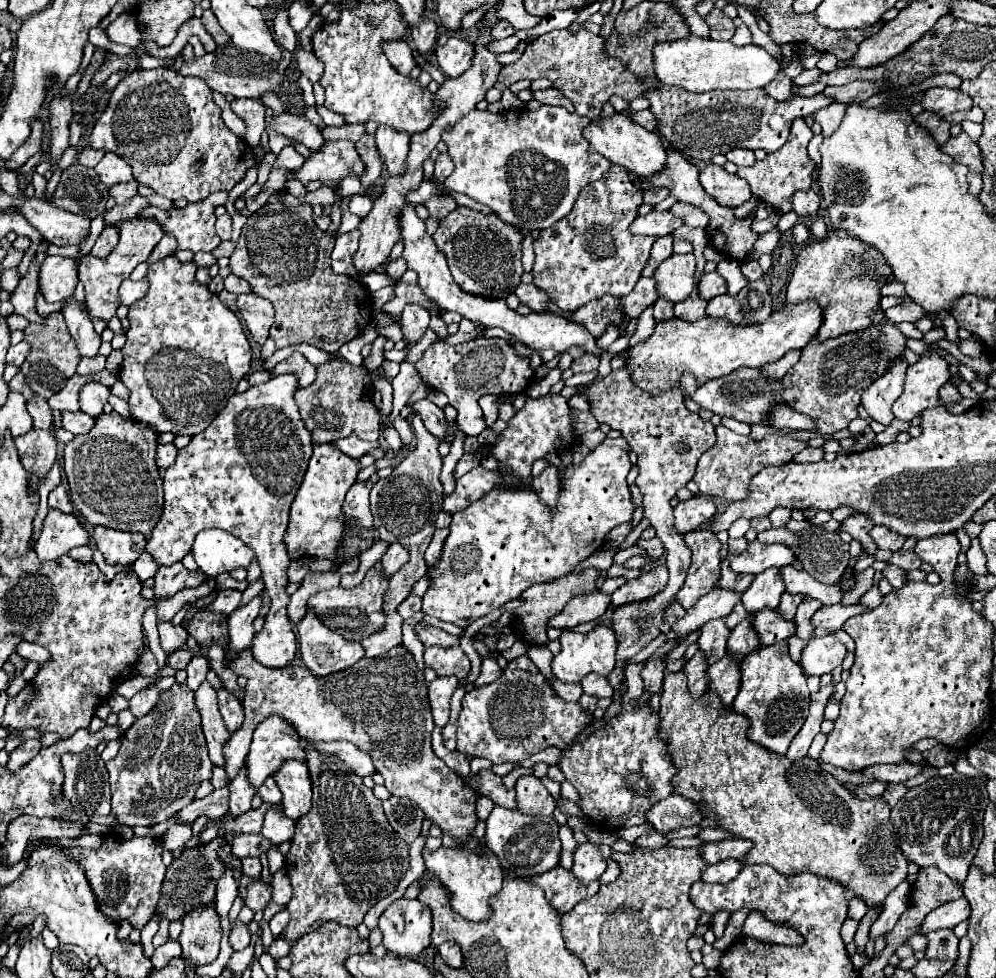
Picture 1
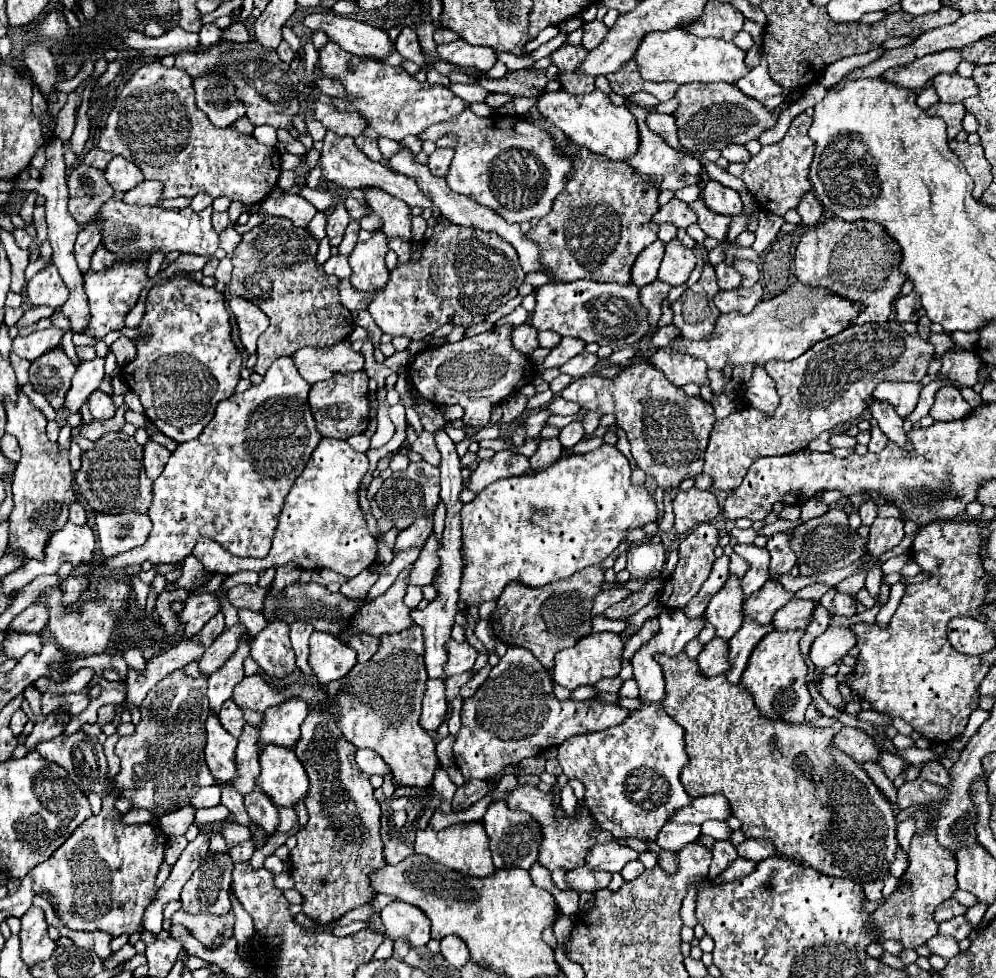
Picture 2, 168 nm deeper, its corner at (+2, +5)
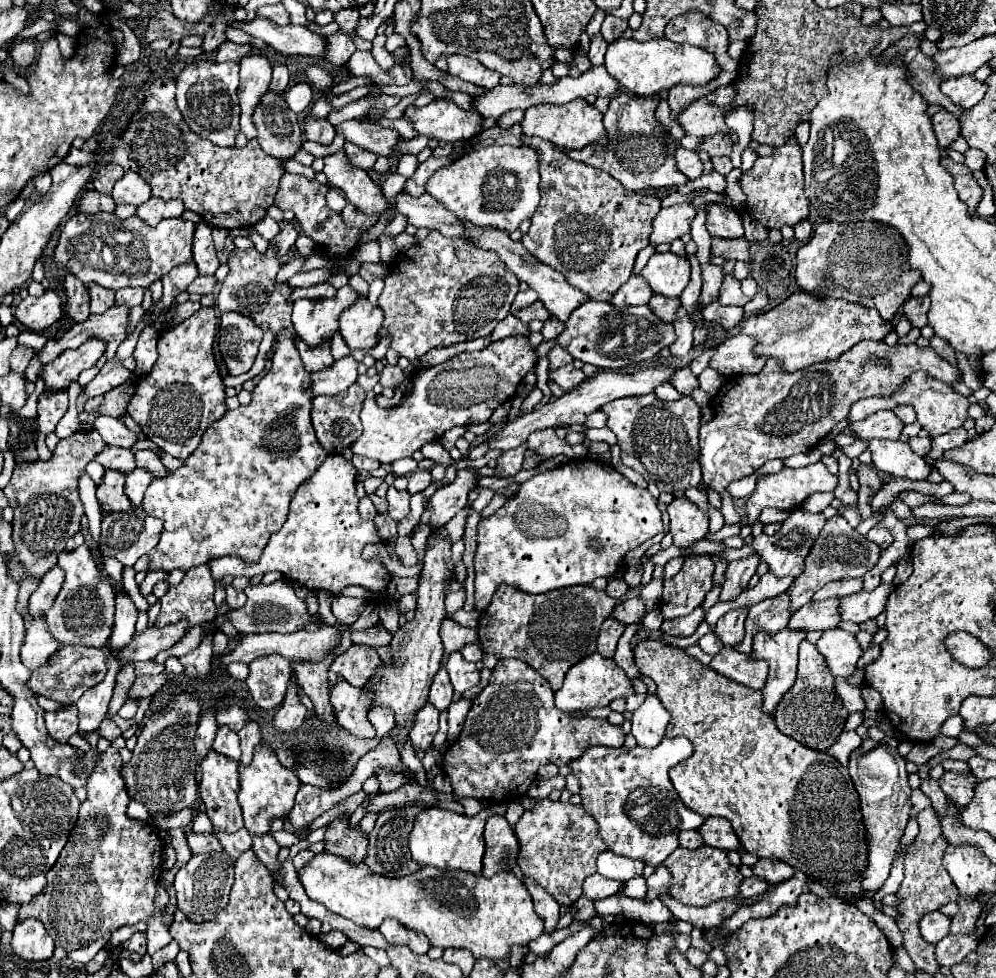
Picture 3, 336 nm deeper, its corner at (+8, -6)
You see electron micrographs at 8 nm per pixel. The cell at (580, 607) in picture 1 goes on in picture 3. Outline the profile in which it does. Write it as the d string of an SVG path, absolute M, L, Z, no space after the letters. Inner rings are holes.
M632 597L632 599L626 599L624 603L616 605L616 609L610 617L618 619L624 625L632 625L632 623L642 623L644 615L646 615L644 601L640 597Z

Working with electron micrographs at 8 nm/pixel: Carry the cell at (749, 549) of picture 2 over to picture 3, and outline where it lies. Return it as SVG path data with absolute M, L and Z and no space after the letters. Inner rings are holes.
M738 609L738 611L730 611L726 613L714 627L714 633L718 635L718 639L722 641L724 647L736 647L738 643L742 643L744 639L744 621L746 621L748 611L746 609Z

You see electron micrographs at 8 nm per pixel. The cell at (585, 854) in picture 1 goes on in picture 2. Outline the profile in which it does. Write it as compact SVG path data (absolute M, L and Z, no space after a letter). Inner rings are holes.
M608 842L608 844L596 844L586 854L586 866L604 870L604 872L620 872L626 862L636 860L638 852L620 844L620 842Z

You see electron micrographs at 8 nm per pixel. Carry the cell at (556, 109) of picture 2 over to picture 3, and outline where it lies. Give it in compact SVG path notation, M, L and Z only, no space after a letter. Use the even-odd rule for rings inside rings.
M574 99L566 105L534 105L524 111L524 119L520 121L522 135L526 137L540 137L550 143L558 143L566 149L582 149L590 143L606 145L606 129L602 125L602 113L588 105L584 99Z

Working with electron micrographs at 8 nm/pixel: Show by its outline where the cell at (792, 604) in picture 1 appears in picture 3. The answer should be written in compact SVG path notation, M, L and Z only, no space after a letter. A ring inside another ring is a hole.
M860 577L858 579L838 579L838 581L824 585L820 591L816 591L814 601L824 601L830 597L846 597L846 595L862 591L862 587L864 587L864 583Z

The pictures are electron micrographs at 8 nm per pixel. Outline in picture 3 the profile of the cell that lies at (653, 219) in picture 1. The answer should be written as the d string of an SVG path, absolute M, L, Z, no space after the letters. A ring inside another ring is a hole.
M692 203L672 205L666 209L660 209L660 213L654 219L650 243L672 243L674 239L680 239L684 233L690 233L690 223L696 217L696 209Z

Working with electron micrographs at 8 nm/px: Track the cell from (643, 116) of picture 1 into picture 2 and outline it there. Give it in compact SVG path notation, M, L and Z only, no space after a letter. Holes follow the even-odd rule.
M648 112L646 116L646 126L660 134L672 148L676 150L684 150L676 138L676 124L674 124L674 118L668 116L668 114L658 114L658 112Z

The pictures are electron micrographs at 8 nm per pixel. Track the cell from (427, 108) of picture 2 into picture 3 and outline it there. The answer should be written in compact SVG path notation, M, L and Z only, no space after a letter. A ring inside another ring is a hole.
M444 99L432 101L426 107L408 107L404 117L414 123L420 135L448 143L468 141L484 131L478 111L460 109L456 103Z

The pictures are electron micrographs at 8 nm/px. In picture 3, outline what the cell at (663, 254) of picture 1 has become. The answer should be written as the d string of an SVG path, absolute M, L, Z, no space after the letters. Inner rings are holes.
M632 275L610 299L610 303L614 307L634 307L634 305L646 305L652 297L652 289L646 283L646 279L642 279L640 275Z

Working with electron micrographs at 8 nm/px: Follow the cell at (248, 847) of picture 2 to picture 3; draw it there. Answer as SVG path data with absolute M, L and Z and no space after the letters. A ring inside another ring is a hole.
M240 829L236 833L226 833L226 831L214 831L214 835L218 835L218 841L222 843L222 849L236 861L244 851L248 851L252 847L252 837L248 835L246 829Z

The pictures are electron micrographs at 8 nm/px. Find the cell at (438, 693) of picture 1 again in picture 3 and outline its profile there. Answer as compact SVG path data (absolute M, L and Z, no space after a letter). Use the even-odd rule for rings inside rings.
M426 703L418 711L416 723L414 723L412 731L410 731L410 739L412 739L414 749L426 751L432 745L432 739L434 739L434 735L438 731L438 715L440 715L440 711L430 703Z

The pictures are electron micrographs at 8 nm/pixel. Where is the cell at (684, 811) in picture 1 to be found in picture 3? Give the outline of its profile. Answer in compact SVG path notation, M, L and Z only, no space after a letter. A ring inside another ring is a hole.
M708 817L704 821L704 825L700 827L702 839L706 845L722 849L722 851L738 851L740 843L738 837L734 835L730 821L722 819L722 817Z

